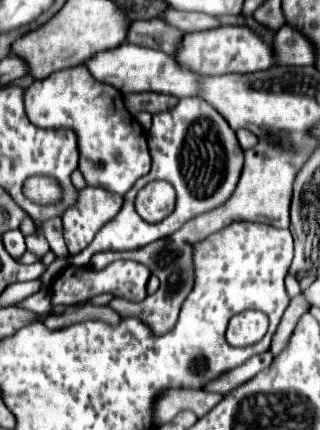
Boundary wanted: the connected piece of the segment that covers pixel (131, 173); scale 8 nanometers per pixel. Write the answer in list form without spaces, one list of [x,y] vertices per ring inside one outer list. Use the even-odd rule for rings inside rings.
[[[75,67],[69,71],[57,71],[57,75],[51,75],[43,81],[33,81],[29,89],[25,89],[25,109],[27,117],[33,125],[41,129],[73,129],[79,139],[79,171],[83,173],[87,185],[101,187],[105,191],[125,195],[133,183],[147,175],[151,169],[151,155],[147,149],[147,139],[143,127],[137,123],[137,119],[125,109],[121,93],[105,83],[99,83],[93,79],[93,75],[87,71],[87,67]]]

